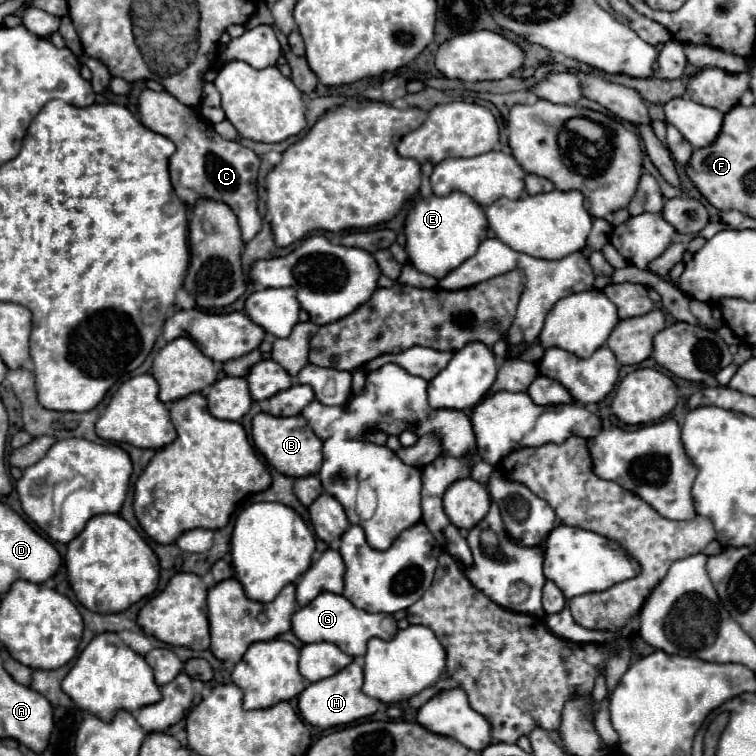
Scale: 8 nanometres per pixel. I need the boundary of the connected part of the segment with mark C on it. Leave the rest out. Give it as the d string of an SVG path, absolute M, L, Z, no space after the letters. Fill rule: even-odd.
M144 90L138 98L138 112L144 126L148 126L152 132L170 138L176 144L176 152L170 158L170 178L178 198L190 206L194 206L198 200L224 202L226 206L232 208L232 212L238 218L242 240L244 242L252 240L262 228L262 220L256 208L258 206L256 178L258 178L260 158L256 156L254 164L254 152L250 148L220 138L212 128L212 124L208 124L198 110L184 106L166 90L162 92ZM252 184L254 184L254 202L252 202Z

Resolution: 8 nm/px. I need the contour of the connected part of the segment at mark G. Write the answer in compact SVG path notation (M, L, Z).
M322 592L292 616L292 632L302 642L332 642L340 650L356 658L366 654L366 644L370 638L392 640L398 632L398 626L392 614L370 614L352 606L352 602L348 602L342 594Z

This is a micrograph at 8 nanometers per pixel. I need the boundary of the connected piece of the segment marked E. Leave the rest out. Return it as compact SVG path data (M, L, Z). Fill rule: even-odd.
M452 192L448 196L418 198L406 218L406 252L410 262L424 274L444 278L462 262L476 254L480 242L486 240L484 210L466 194Z

